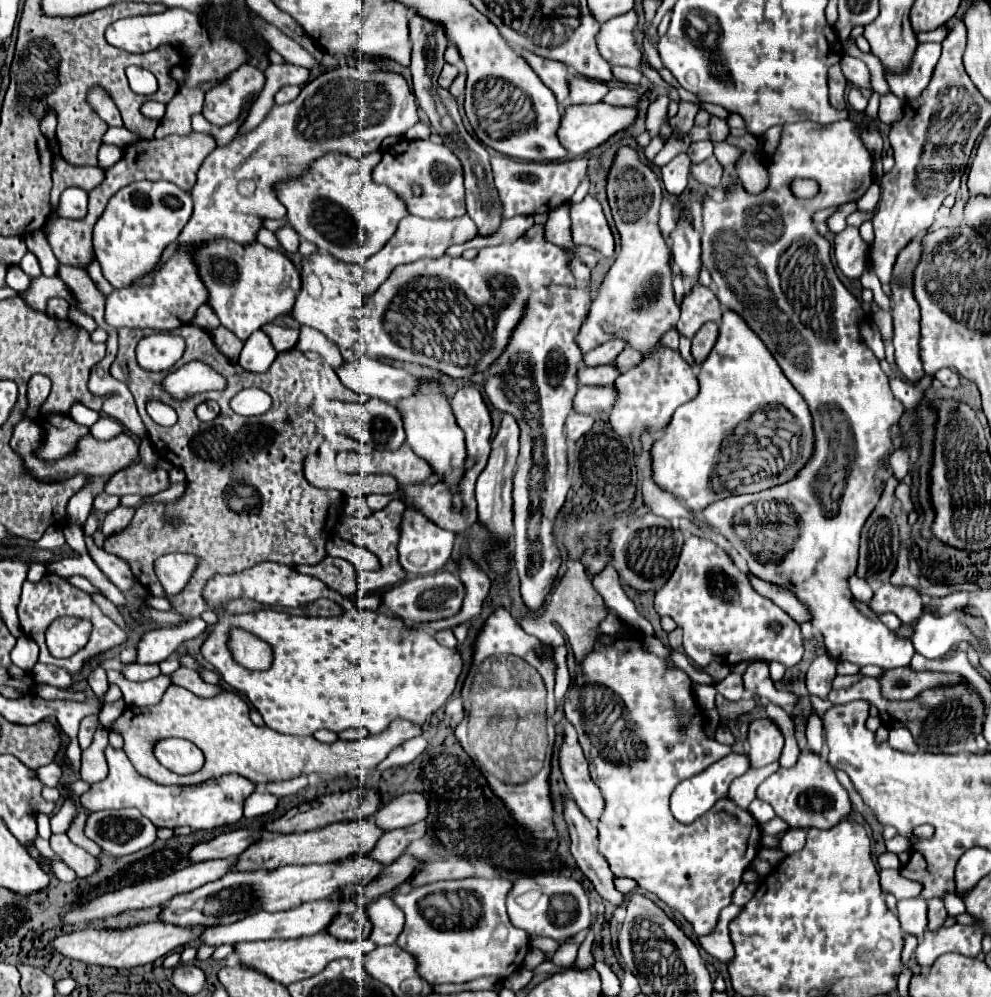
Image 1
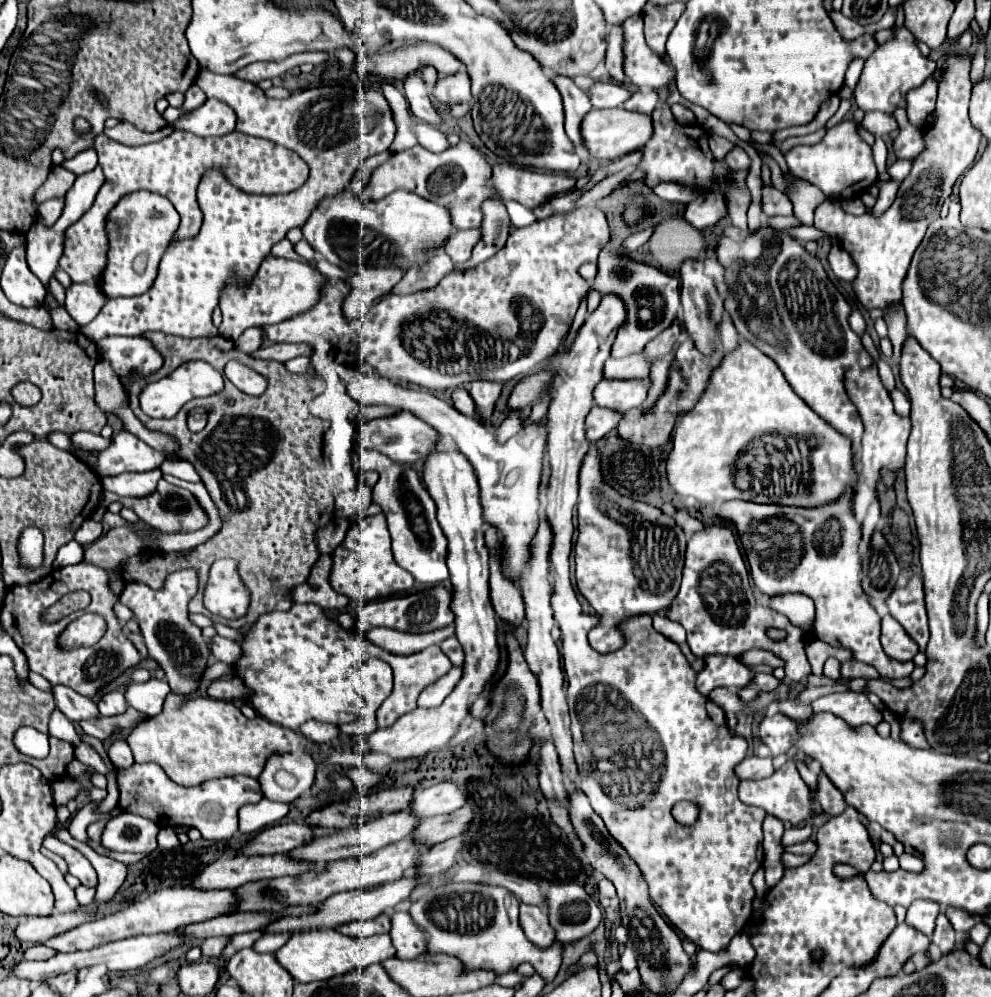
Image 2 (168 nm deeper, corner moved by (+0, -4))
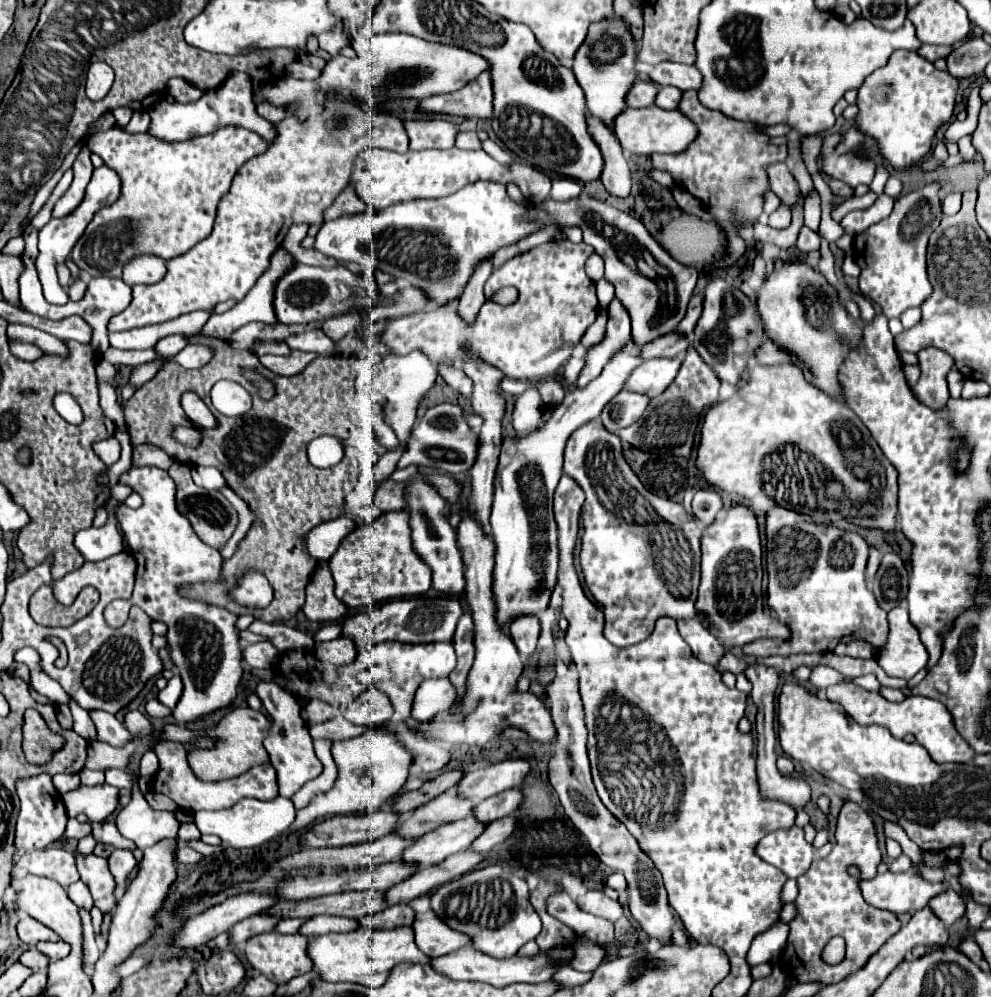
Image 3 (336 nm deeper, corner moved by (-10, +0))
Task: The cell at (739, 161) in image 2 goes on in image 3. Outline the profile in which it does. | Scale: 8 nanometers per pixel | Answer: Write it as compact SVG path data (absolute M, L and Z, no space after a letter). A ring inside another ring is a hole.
M771 164L769 170L769 180L771 180L771 190L779 196L779 200L793 210L799 198L799 184L795 180L795 176L791 174L791 170L787 168L787 164Z

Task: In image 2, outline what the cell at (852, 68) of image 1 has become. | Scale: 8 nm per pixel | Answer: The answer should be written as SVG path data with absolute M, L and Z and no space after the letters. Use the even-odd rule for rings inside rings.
M893 26L891 30L893 30L893 40L879 44L875 52L865 60L861 78L853 92L857 106L865 112L883 110L893 114L895 106L905 106L905 94L911 88L921 86L935 72L935 62L931 62L921 54L921 50L917 48L917 40L911 32L907 32L903 26Z

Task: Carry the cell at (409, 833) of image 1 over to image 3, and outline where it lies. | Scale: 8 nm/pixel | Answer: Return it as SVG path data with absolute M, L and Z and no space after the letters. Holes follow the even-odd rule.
M519 788L515 790L507 790L507 792L501 792L497 796L491 796L483 802L479 802L475 806L475 816L479 816L479 820L483 818L485 822L493 822L497 818L503 818L503 816L509 816L513 814L523 802L523 792Z

